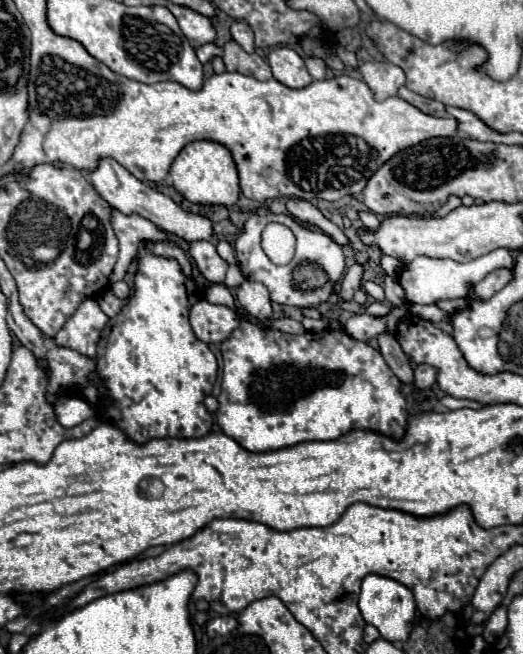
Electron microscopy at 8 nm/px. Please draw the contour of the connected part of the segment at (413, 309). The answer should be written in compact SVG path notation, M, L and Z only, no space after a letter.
M408 305L410 313L412 315L418 315L422 319L428 319L432 323L438 323L438 321L446 321L448 319L448 313L438 309L436 305Z

